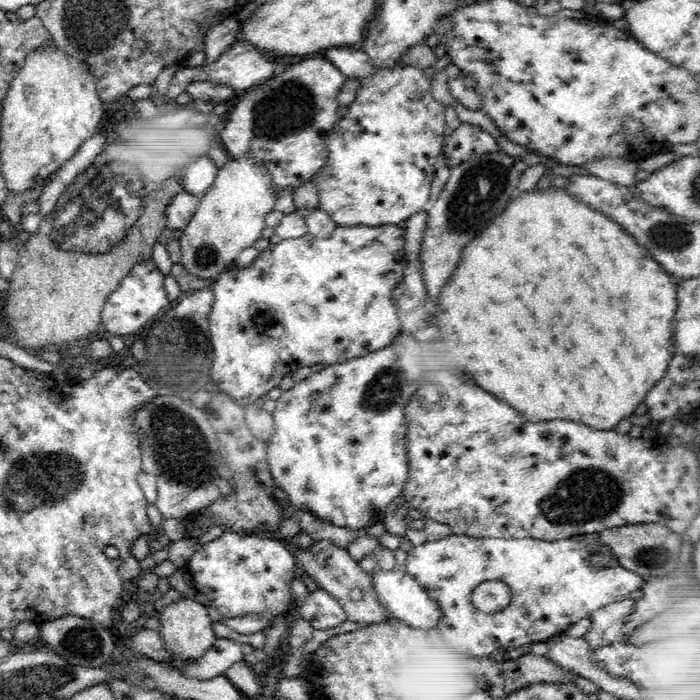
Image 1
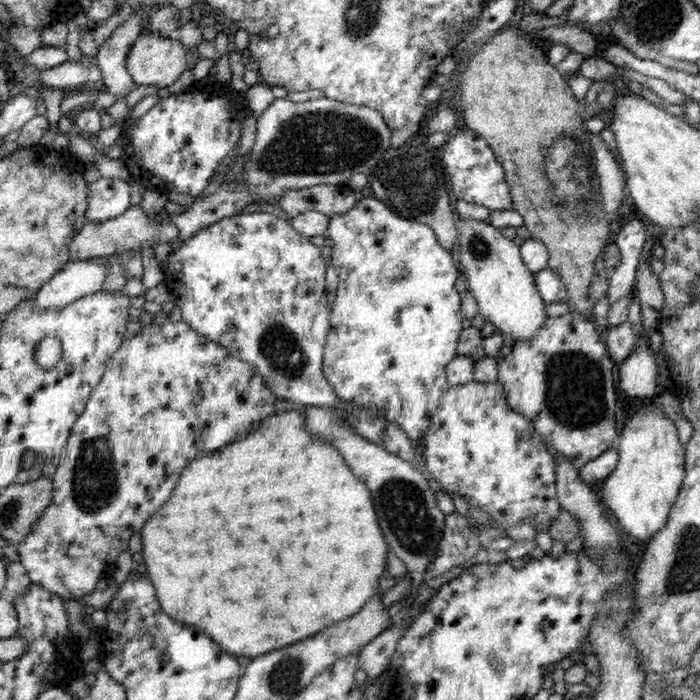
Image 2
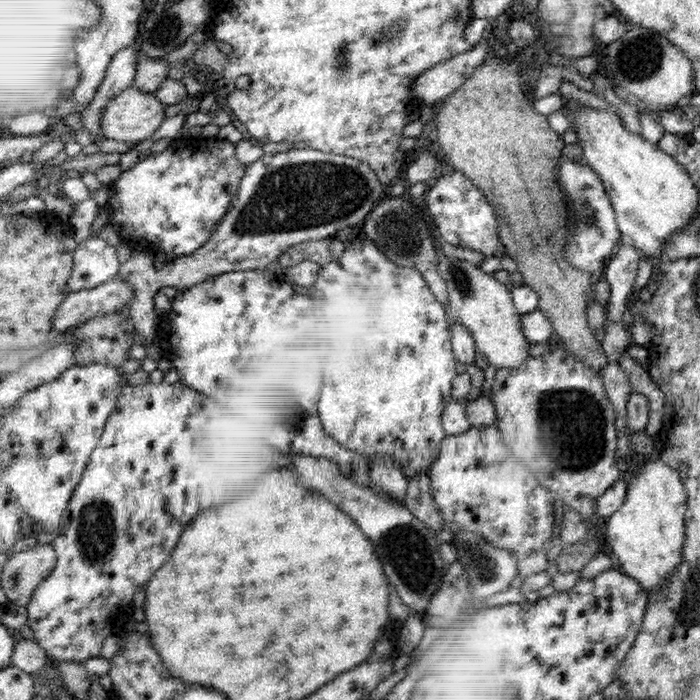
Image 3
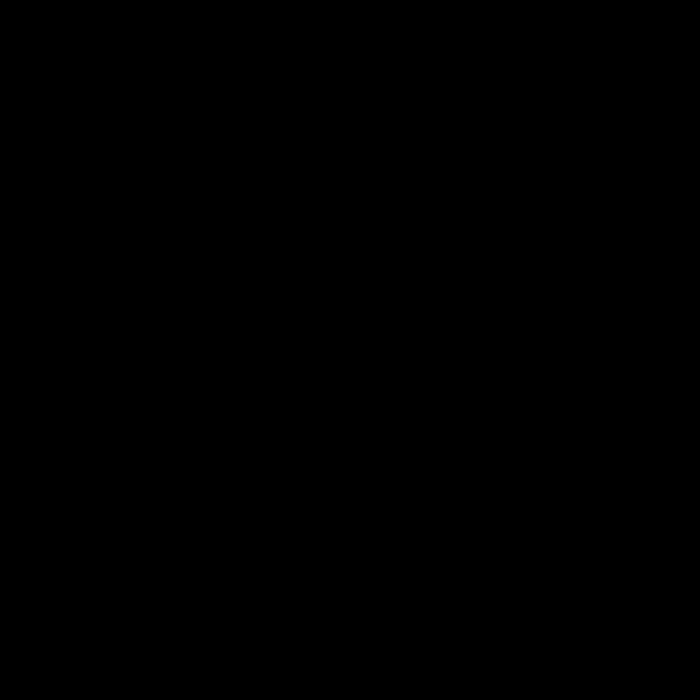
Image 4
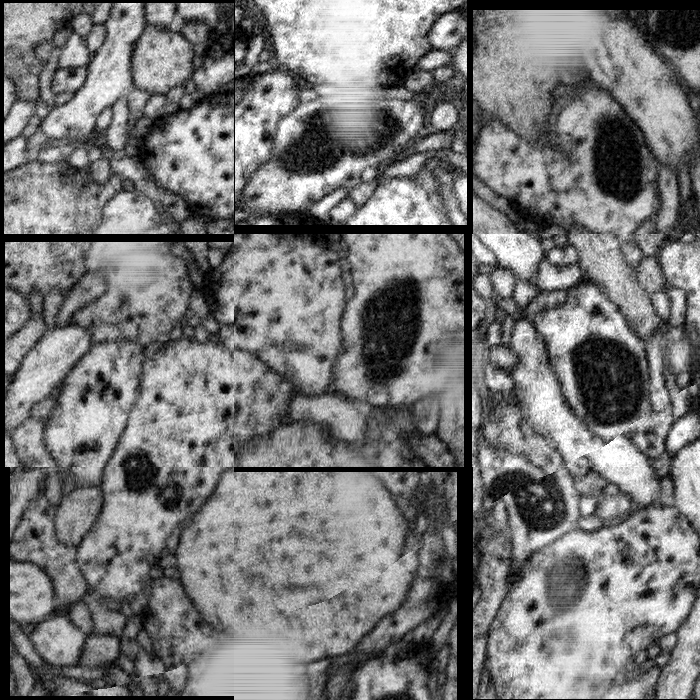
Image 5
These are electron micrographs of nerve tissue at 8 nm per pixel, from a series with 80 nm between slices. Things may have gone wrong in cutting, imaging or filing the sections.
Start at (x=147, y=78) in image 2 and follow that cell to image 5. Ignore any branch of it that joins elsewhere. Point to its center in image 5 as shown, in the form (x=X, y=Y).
(x=163, y=60)

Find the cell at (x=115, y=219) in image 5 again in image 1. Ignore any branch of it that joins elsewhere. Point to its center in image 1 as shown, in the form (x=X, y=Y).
(x=322, y=611)

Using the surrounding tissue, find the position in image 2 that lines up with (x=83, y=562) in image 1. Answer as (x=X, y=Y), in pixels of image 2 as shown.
(x=266, y=5)

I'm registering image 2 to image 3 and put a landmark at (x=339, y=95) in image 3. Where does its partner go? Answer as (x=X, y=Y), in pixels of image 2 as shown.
(x=359, y=44)

